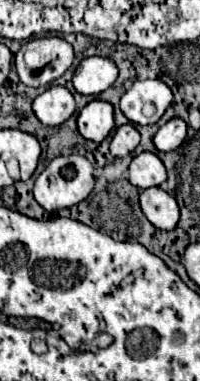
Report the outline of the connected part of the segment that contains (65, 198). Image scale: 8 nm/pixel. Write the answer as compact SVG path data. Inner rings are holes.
M81 155L55 157L35 179L35 201L49 213L81 203L95 186L94 167Z

